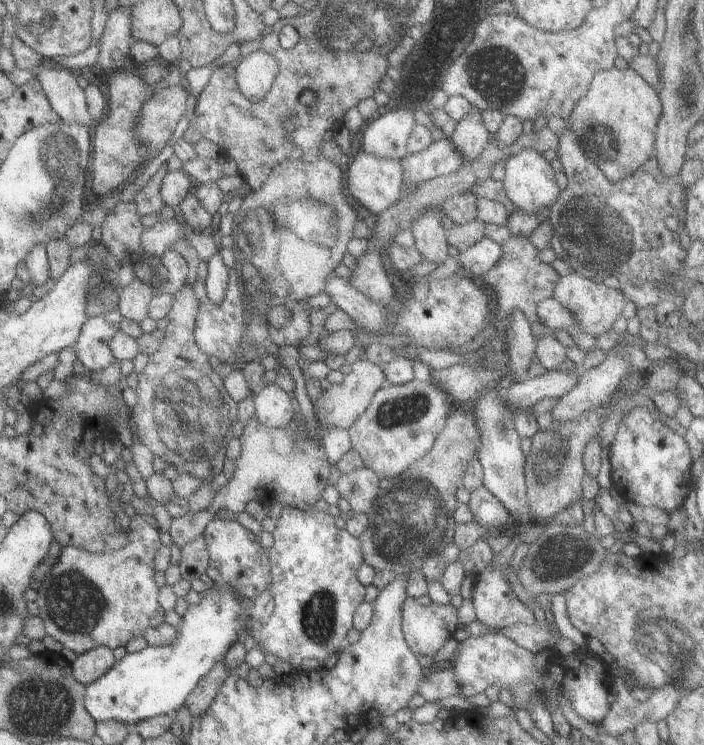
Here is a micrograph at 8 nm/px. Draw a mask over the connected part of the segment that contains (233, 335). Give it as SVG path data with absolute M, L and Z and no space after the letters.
M234 267L228 270L228 279L225 287L225 294L219 302L213 302L205 297L198 302L192 336L197 348L207 356L215 356L220 363L233 365L235 350L239 346L241 334L243 334L243 316L241 292L239 292L238 273Z

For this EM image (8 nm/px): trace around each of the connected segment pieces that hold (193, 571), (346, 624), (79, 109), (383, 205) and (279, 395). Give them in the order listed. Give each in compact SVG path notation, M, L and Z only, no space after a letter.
M199 535L180 548L177 560L180 578L186 581L198 579L205 572L208 560L205 540Z
M281 505L279 519L273 528L272 543L267 549L269 575L271 580L266 591L271 593L273 610L264 616L256 626L253 640L262 652L277 656L299 669L303 658L321 661L344 647L345 634L352 628L352 616L363 602L364 586L356 579L357 566L363 561L359 539L345 529L339 529L327 511L307 508L302 511L295 507Z
M39 65L35 77L49 106L61 121L82 124L92 130L92 123L95 122L87 114L84 90L77 84L76 73L59 66L52 68Z
M355 150L353 162L347 168L347 176L344 174L345 190L353 200L367 208L371 214L379 214L399 199L401 182L400 160L390 158L375 158L365 154L361 150Z
M275 383L261 386L251 394L254 417L265 426L285 428L288 422L295 422L296 406L291 404L291 398Z

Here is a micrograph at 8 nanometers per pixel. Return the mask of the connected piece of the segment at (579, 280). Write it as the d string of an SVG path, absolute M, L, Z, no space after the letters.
M577 273L560 276L553 286L552 297L563 308L567 308L569 314L575 318L577 331L585 332L593 337L603 333L611 333L611 324L621 314L627 301L620 289L612 289L603 283L592 282L591 278L579 276Z

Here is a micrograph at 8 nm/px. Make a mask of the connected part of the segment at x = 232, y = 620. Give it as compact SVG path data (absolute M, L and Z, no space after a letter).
M213 586L206 588L200 595L199 602L187 606L181 617L181 622L175 626L175 638L165 646L137 647L132 653L126 653L109 668L103 676L88 685L84 685L82 705L85 712L94 722L117 720L127 724L131 729L139 720L151 718L165 713L174 713L185 700L185 697L195 688L195 684L209 672L209 668L235 644L241 632L246 632L245 625L249 621L248 607L242 604L245 596L229 586Z

